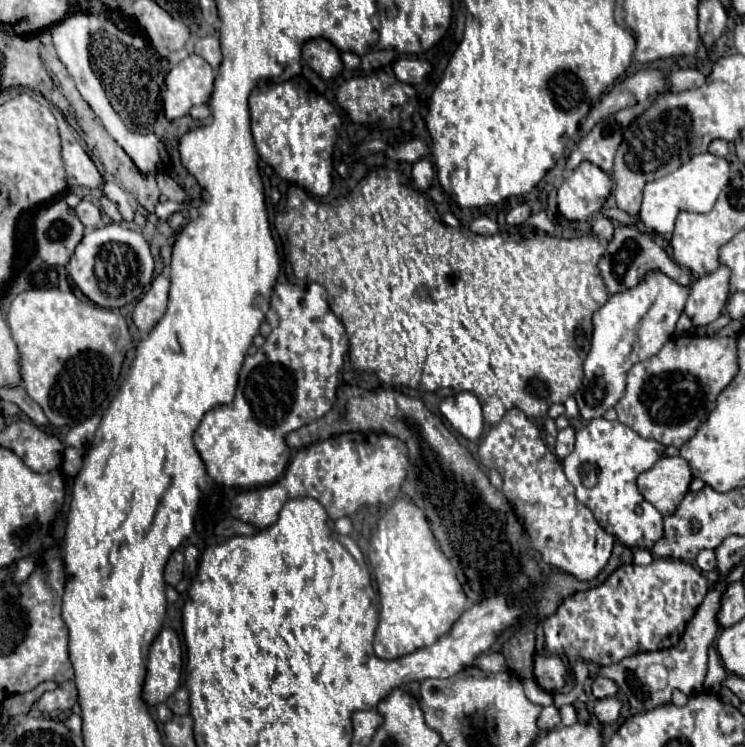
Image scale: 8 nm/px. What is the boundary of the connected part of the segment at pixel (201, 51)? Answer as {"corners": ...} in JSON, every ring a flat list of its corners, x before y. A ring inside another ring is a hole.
{"corners":[[203,37,195,43,195,53,201,55,215,71,221,65,221,47,219,47,219,39,217,37]]}

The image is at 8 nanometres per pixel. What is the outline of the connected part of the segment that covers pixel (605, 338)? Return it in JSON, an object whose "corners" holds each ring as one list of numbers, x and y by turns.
{"corners":[[649,271,649,275,645,275,637,287,609,295,607,303,593,313,593,339,591,351,583,363,583,387,575,393,583,419,591,421,601,417,623,397,629,369,637,361,657,355,657,351,671,339,689,291,689,287,673,283,673,279,669,279,669,275,661,275,661,271]]}

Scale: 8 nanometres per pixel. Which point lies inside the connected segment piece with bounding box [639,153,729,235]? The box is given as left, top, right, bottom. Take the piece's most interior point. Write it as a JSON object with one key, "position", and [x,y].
{"position":[694,186]}

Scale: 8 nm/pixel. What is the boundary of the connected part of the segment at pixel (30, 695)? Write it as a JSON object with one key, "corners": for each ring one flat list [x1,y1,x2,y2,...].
{"corners":[[43,681,39,683,35,689,27,691,27,693,17,693,17,695,9,695,5,701,3,701,3,715,5,717,15,717,15,715,25,715,31,705,45,693,45,691,51,691,55,689,57,683,55,681]]}

